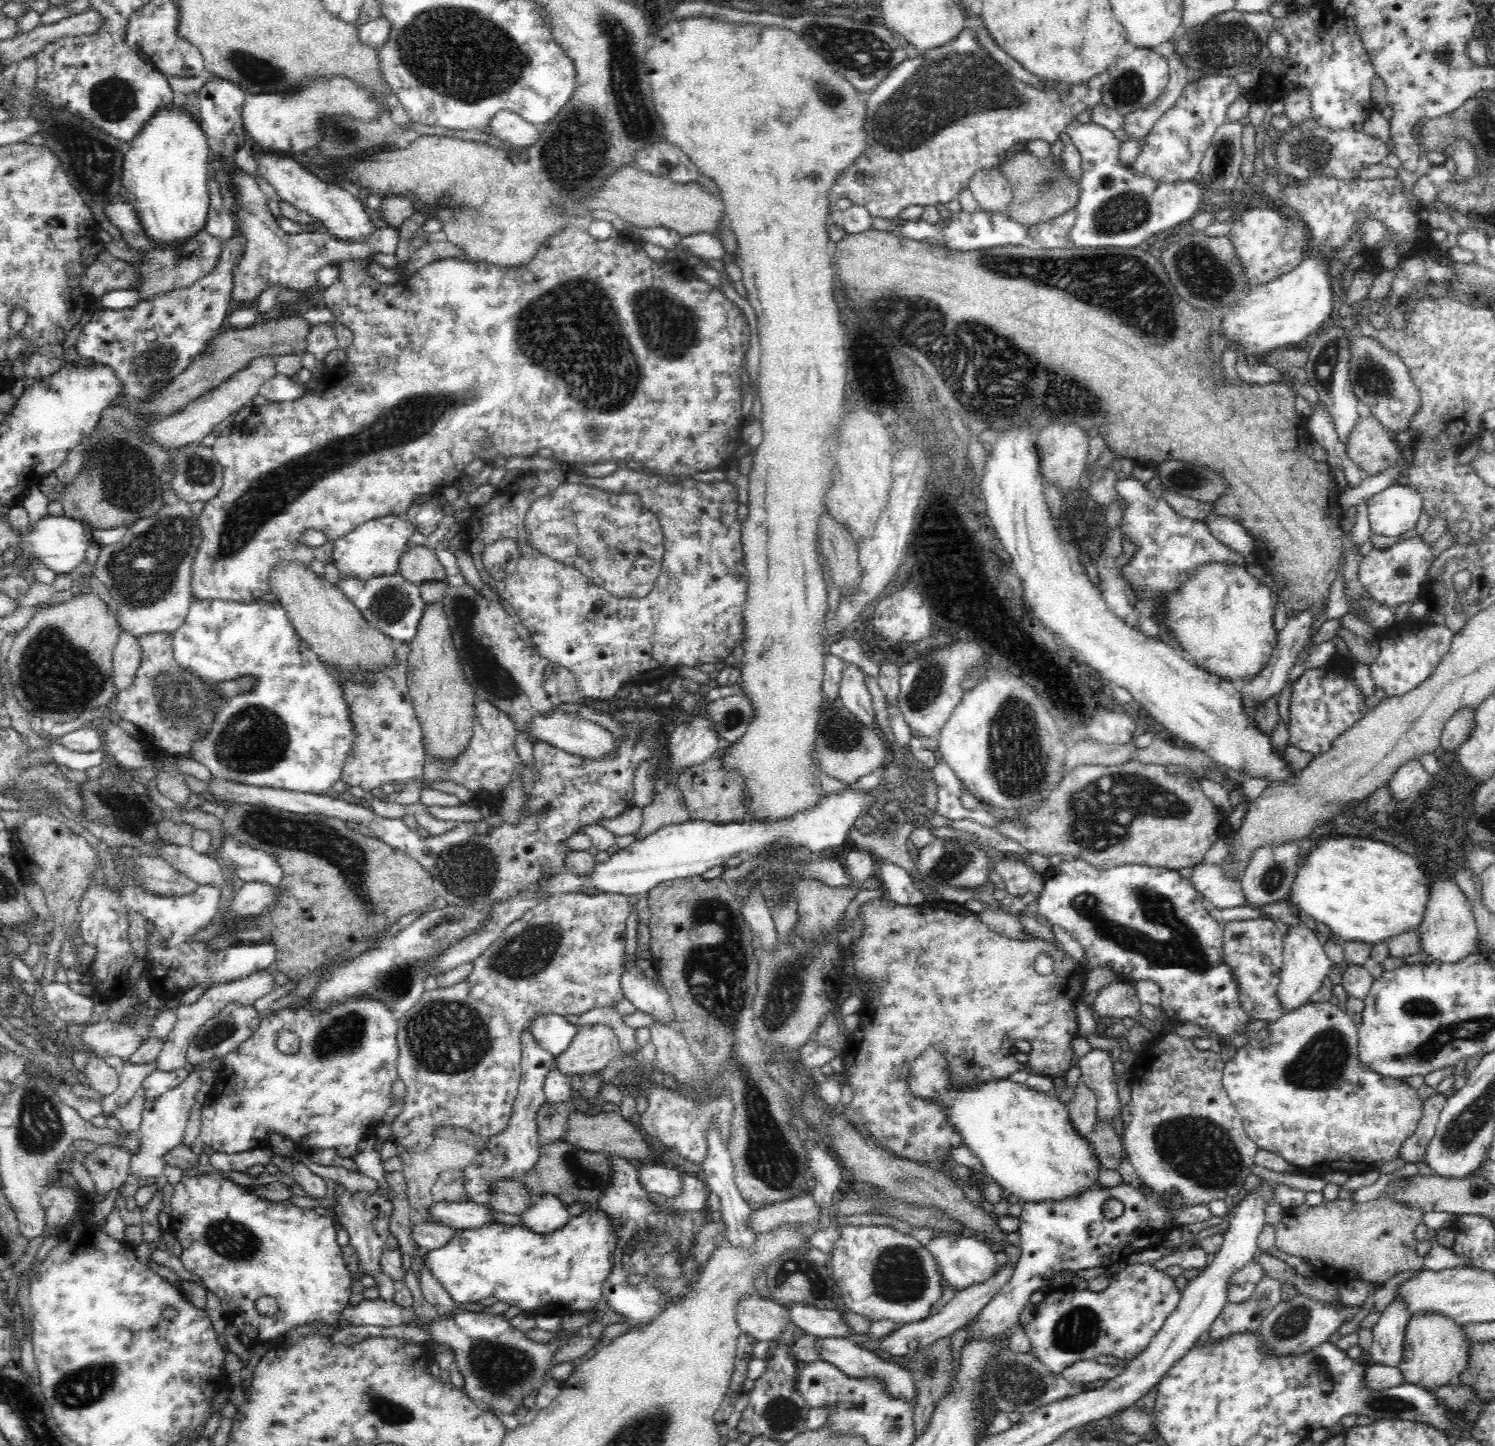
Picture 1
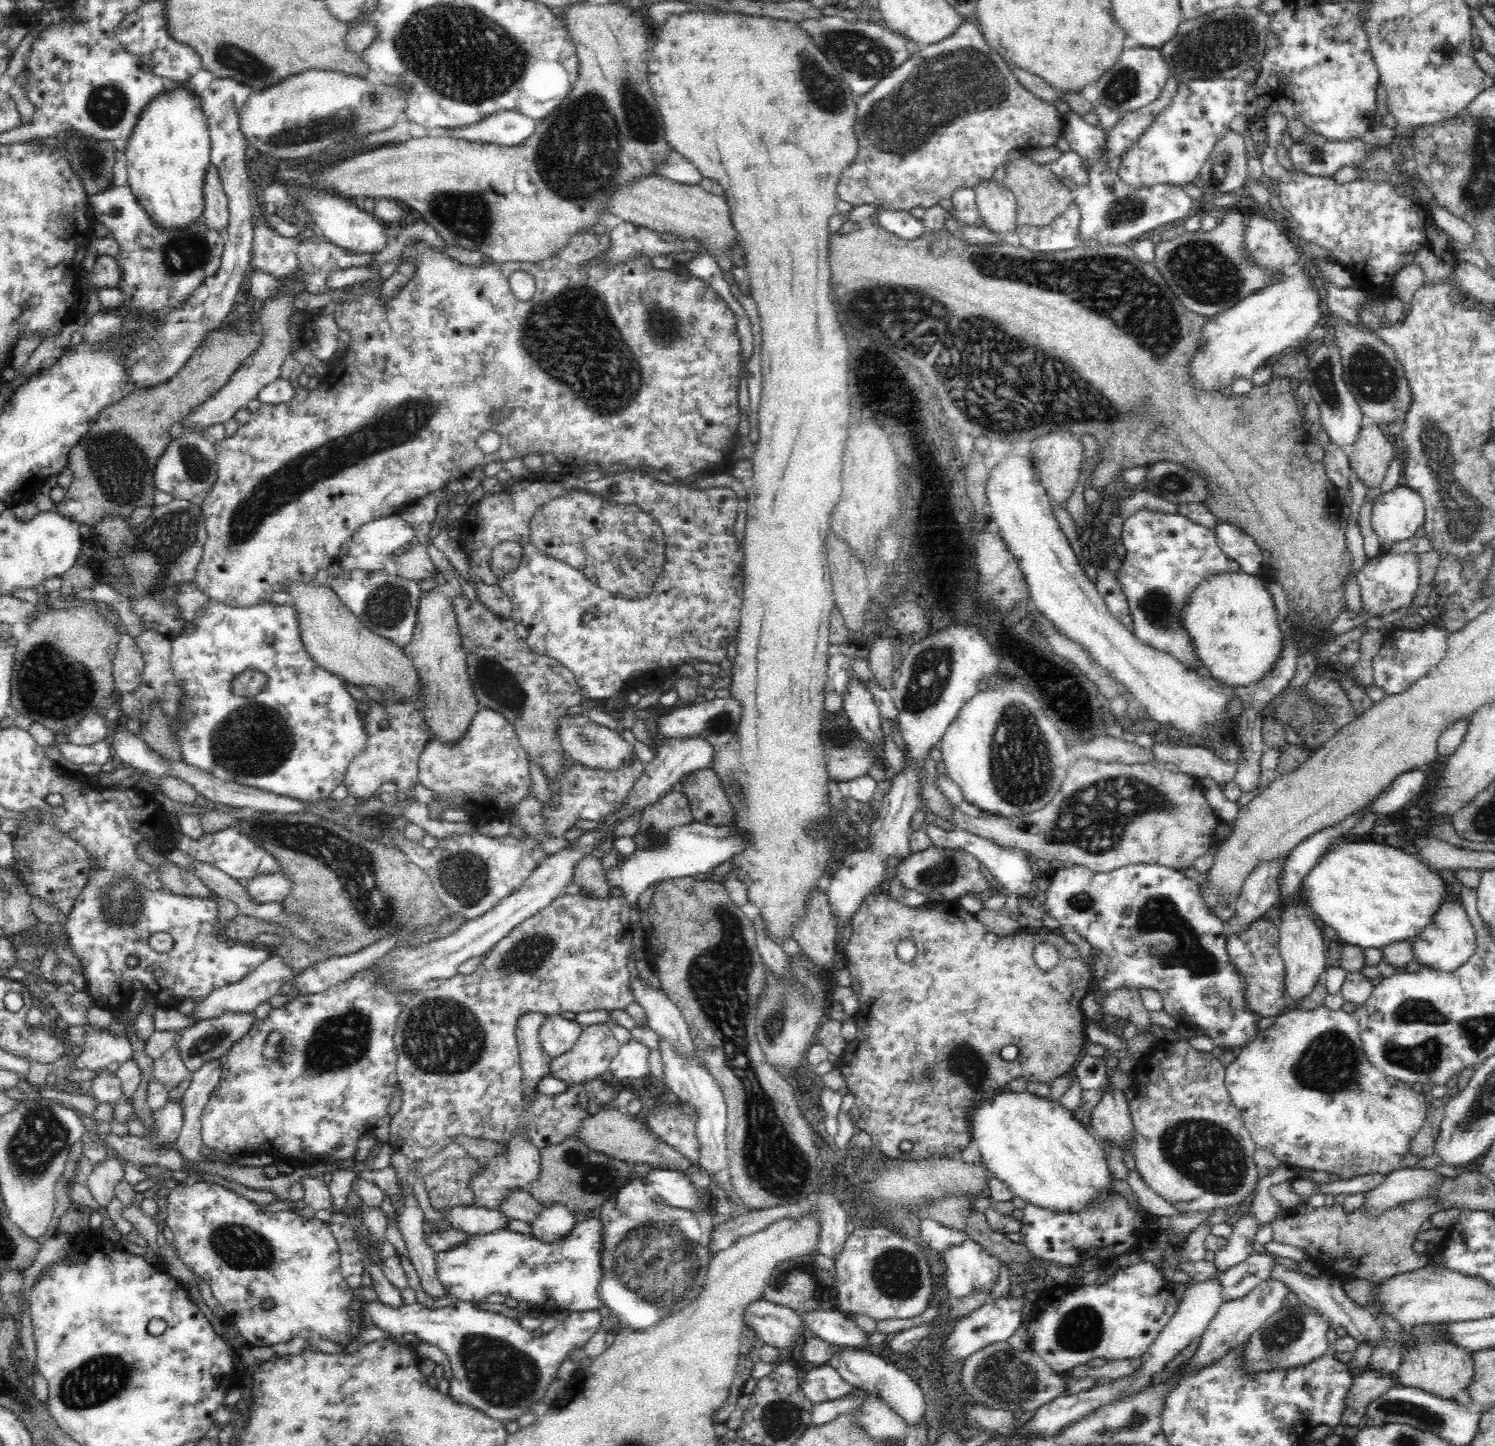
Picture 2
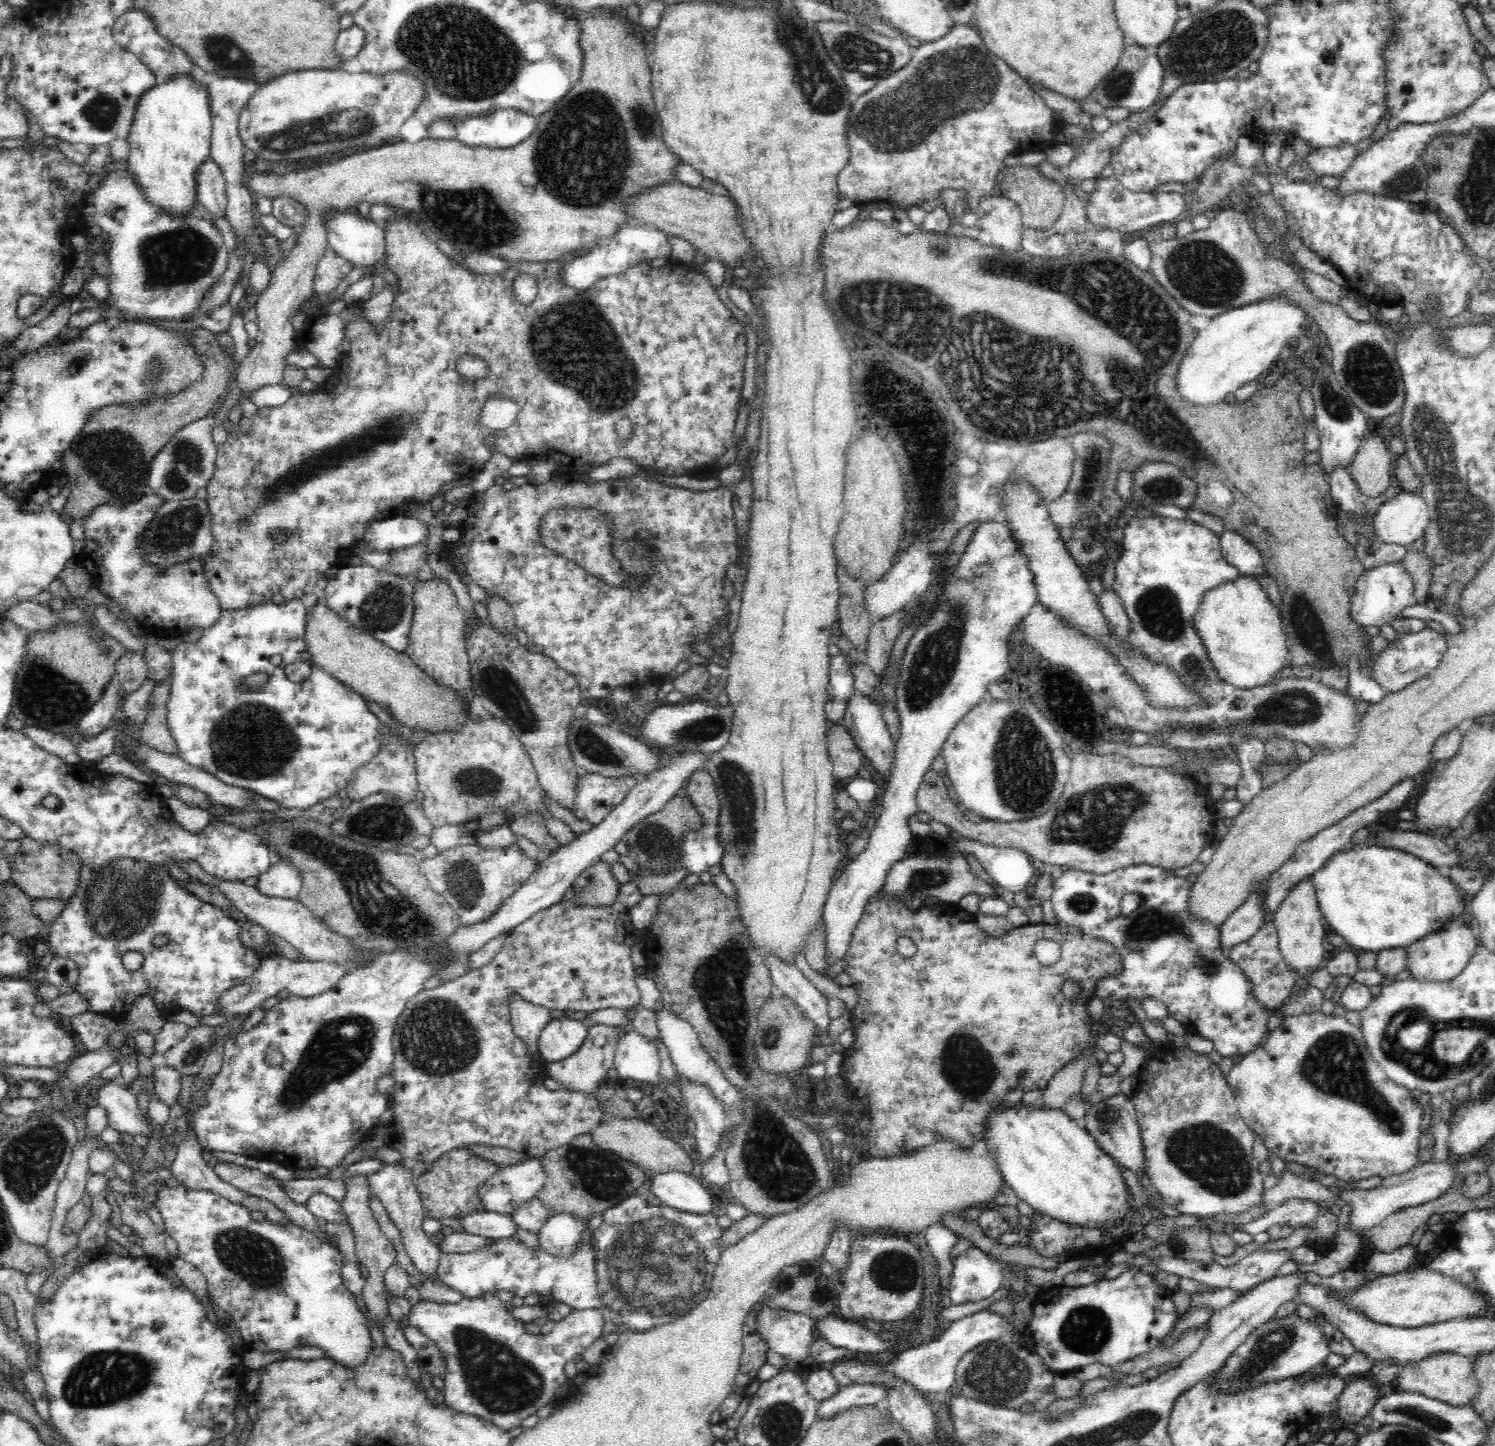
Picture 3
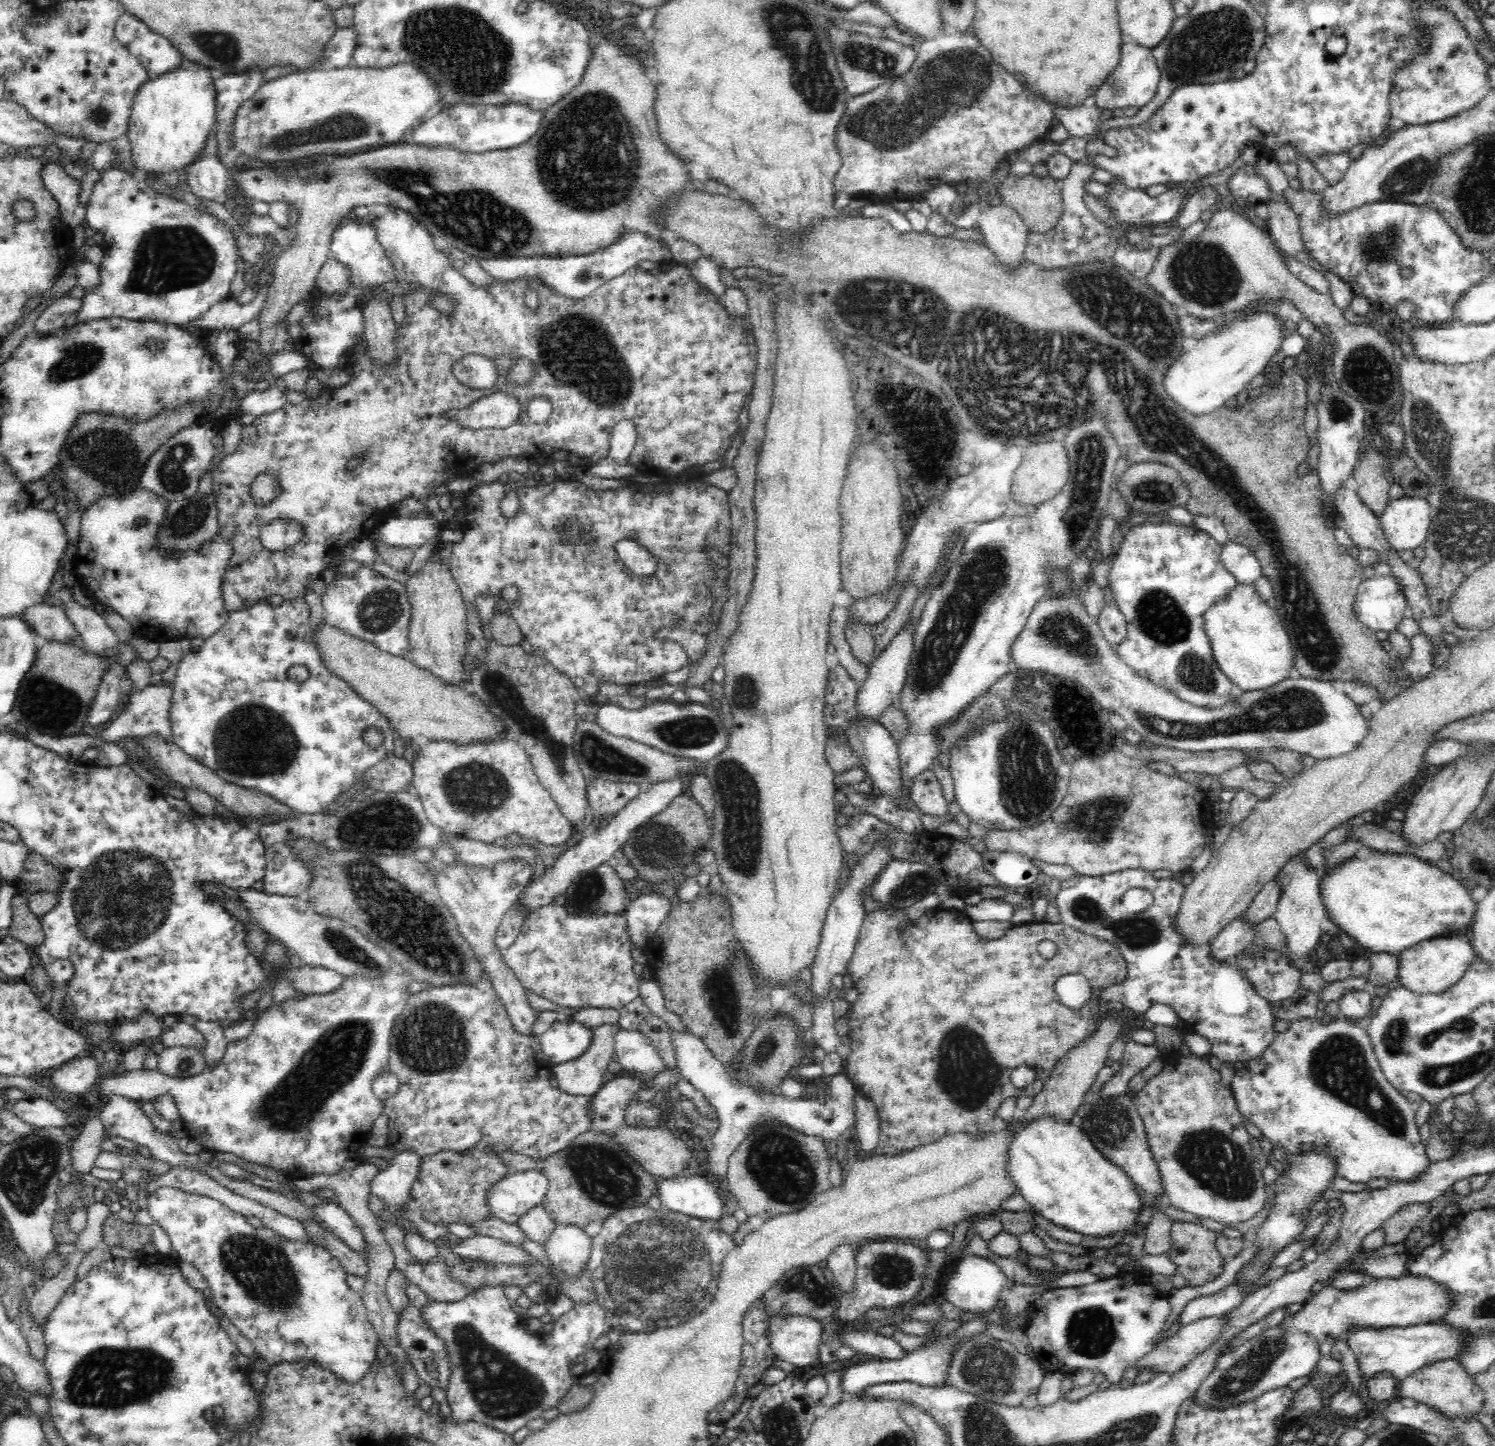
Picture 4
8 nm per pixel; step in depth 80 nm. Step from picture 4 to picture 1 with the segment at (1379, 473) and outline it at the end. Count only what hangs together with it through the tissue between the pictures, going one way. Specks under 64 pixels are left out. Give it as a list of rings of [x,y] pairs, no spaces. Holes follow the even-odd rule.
[[[1362,416],[1357,420],[1351,430],[1347,440],[1346,456],[1356,467],[1363,472],[1364,476],[1376,476],[1390,466],[1394,465],[1400,458],[1400,449],[1398,442],[1392,442],[1393,435],[1388,435],[1386,428],[1374,416]]]

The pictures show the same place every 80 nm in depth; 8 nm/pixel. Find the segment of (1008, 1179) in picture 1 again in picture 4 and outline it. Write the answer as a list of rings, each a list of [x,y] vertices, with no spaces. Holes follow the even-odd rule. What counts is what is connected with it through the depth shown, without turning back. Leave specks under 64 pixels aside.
[[[1040,1117],[1039,1120],[1032,1122],[1024,1122],[1022,1126],[1015,1129],[1015,1135],[1012,1137],[1010,1148],[1007,1154],[1007,1172],[1010,1175],[1011,1182],[1015,1184],[1017,1190],[1029,1202],[1031,1206],[1034,1206],[1037,1213],[1042,1215],[1046,1220],[1054,1223],[1056,1226],[1064,1227],[1075,1233],[1080,1233],[1086,1236],[1112,1236],[1123,1231],[1126,1234],[1135,1234],[1137,1227],[1146,1230],[1146,1226],[1142,1227],[1138,1225],[1137,1219],[1143,1210],[1144,1203],[1142,1203],[1139,1194],[1136,1192],[1135,1186],[1131,1178],[1121,1169],[1118,1165],[1115,1165],[1112,1161],[1108,1161],[1095,1147],[1092,1141],[1089,1140],[1086,1133],[1083,1133],[1081,1128],[1076,1128],[1070,1122],[1061,1121],[1060,1118],[1054,1117]]]

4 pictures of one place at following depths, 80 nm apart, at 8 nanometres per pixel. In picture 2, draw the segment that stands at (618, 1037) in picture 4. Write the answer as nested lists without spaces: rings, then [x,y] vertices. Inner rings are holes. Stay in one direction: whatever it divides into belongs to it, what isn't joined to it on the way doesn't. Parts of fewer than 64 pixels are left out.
[[[632,1034],[626,1044],[620,1045],[610,1063],[609,1069],[615,1080],[643,1079],[651,1076],[649,1054],[650,1048]]]

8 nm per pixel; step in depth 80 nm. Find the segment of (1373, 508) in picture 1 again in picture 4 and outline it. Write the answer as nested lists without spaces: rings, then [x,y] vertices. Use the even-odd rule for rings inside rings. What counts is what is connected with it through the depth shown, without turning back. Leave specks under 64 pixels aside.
[[[1408,496],[1391,500],[1379,516],[1379,523],[1394,551],[1413,551],[1423,546],[1429,534],[1429,502]]]

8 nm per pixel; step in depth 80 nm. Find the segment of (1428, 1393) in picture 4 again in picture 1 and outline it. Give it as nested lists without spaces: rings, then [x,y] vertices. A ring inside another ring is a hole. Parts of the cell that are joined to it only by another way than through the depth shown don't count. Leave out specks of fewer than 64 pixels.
[[[1434,1312],[1414,1315],[1407,1323],[1403,1358],[1399,1364],[1404,1382],[1422,1387],[1428,1392],[1446,1384],[1458,1384],[1459,1378],[1468,1368],[1469,1345],[1460,1325],[1450,1317]]]

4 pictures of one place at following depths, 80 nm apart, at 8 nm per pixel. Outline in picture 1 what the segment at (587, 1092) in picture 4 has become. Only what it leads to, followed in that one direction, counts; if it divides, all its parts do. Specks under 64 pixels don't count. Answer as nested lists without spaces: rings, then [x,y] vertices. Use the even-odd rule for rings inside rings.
[[[584,1024],[568,1048],[554,1057],[555,1067],[567,1078],[599,1075],[609,1062],[620,1054],[614,1031],[602,1024]]]

